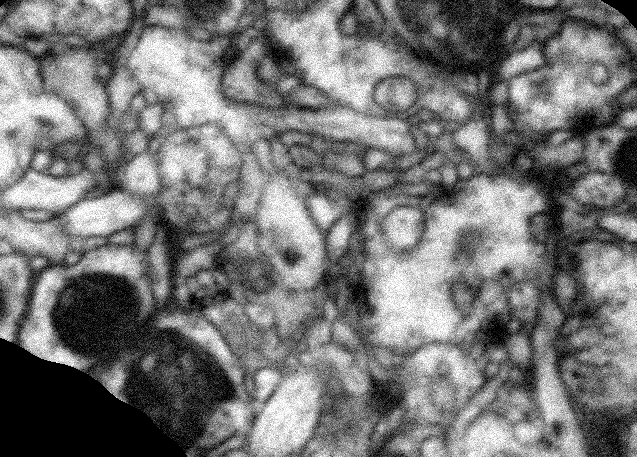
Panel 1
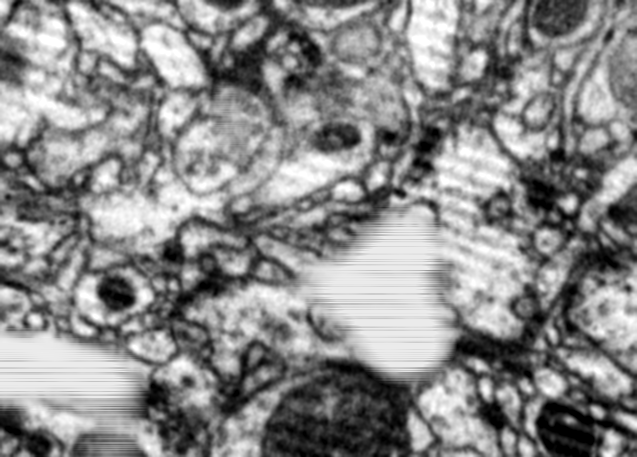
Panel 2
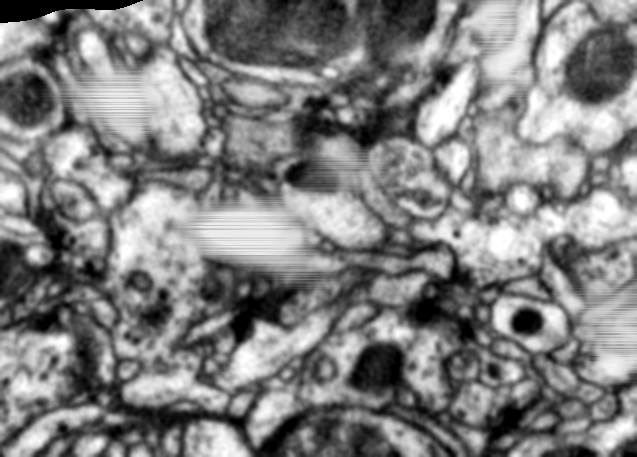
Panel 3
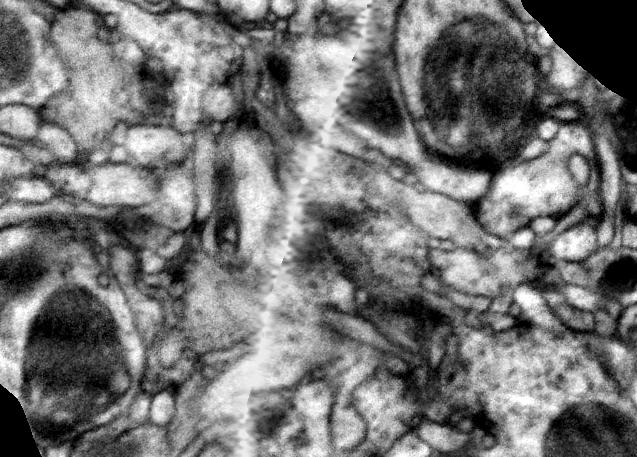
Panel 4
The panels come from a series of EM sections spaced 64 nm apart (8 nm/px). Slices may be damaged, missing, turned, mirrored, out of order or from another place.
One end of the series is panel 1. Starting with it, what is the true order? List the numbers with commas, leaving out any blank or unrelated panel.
1, 2, 3, 4

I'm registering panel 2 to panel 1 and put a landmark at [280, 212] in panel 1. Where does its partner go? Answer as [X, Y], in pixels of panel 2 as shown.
[309, 162]

